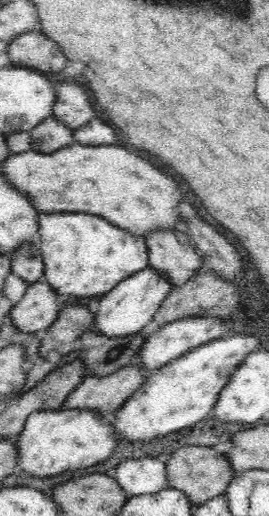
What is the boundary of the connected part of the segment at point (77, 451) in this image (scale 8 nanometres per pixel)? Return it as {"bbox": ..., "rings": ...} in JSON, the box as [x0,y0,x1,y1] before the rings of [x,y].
{"bbox":[16,410,119,476],"rings":[[[40,410],[27,418],[24,431],[16,438],[18,465],[34,476],[56,476],[76,472],[104,462],[114,454],[119,443],[111,416],[101,416],[92,410]]]}

